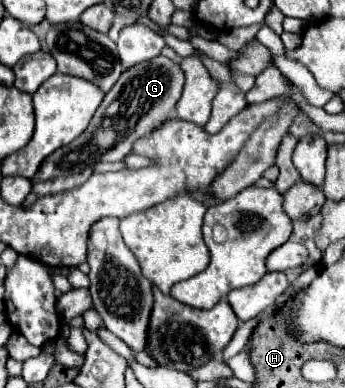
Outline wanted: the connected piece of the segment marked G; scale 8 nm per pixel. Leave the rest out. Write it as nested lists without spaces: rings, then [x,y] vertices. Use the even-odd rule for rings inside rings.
[[[156,56],[152,60],[128,68],[126,72],[122,72],[112,90],[104,96],[86,132],[82,132],[82,136],[78,136],[78,140],[70,142],[66,148],[52,152],[40,164],[38,172],[32,178],[32,184],[52,180],[56,176],[76,174],[80,170],[92,168],[96,162],[102,160],[104,162],[122,160],[126,154],[132,152],[134,140],[162,126],[174,114],[174,106],[182,94],[182,86],[184,86],[184,70],[180,68],[180,64],[176,64],[166,56]]]

